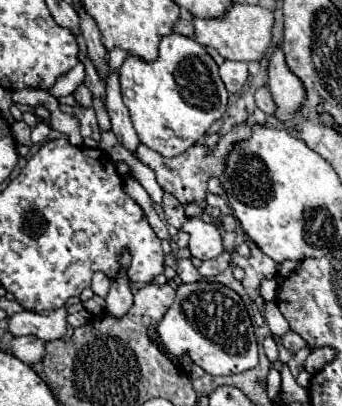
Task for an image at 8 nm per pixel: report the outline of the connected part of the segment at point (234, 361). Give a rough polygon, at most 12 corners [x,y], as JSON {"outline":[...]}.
{"outline":[[181,283],[157,323],[163,347],[209,375],[257,365],[243,299]]}

